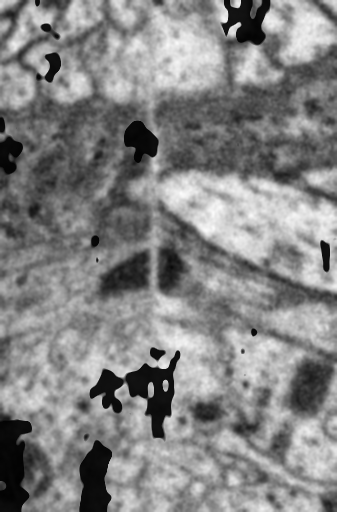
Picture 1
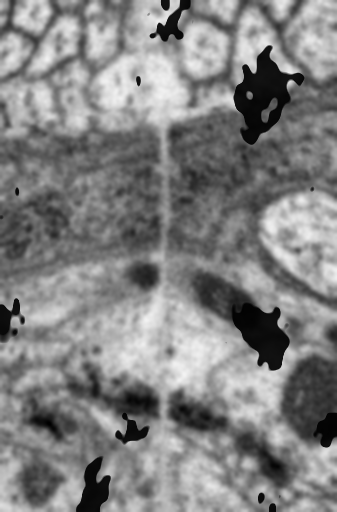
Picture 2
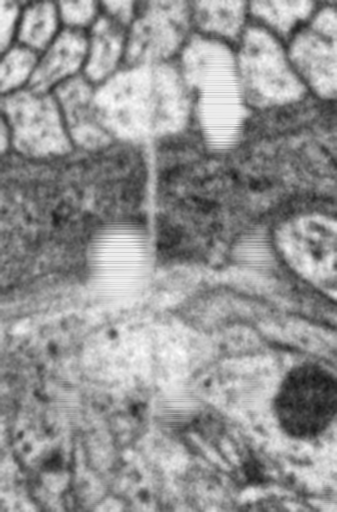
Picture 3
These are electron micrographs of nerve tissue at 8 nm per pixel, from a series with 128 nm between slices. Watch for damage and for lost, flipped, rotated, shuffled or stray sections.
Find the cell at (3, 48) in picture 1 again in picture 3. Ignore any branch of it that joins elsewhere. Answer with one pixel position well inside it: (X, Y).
(11, 72)

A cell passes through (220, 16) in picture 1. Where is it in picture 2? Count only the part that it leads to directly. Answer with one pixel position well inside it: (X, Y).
(205, 52)

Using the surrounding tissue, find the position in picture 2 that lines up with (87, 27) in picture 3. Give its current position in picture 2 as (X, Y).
(75, 28)

